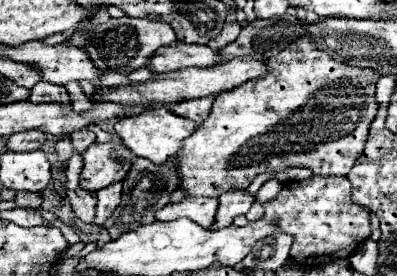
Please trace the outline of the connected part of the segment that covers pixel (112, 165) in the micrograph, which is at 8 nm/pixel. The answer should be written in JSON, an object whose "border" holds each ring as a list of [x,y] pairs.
{"border":[[[92,144],[82,154],[84,168],[80,174],[80,186],[84,190],[96,192],[114,182],[122,182],[132,162],[128,158],[122,158],[120,152],[130,152],[130,150],[114,144]]]}

